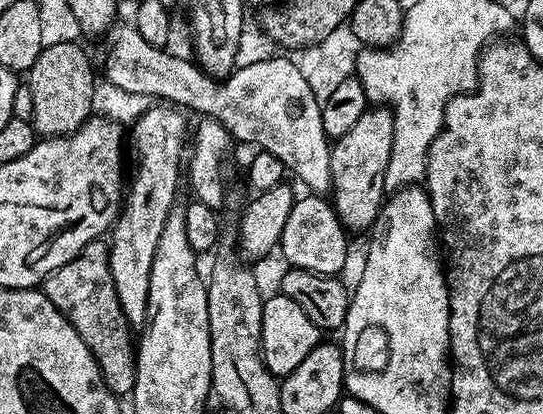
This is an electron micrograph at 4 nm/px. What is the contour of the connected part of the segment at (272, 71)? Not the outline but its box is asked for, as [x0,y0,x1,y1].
[106,23,331,195]

